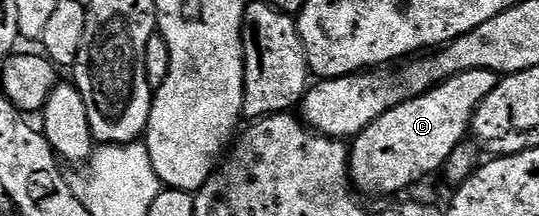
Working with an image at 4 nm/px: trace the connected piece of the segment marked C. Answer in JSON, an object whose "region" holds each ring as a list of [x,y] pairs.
{"region":[[[471,70],[448,78],[440,85],[386,111],[374,124],[357,134],[350,146],[353,187],[364,194],[396,194],[423,180],[427,174],[443,171],[454,148],[465,141],[476,110],[494,92],[498,76],[492,70]]]}

